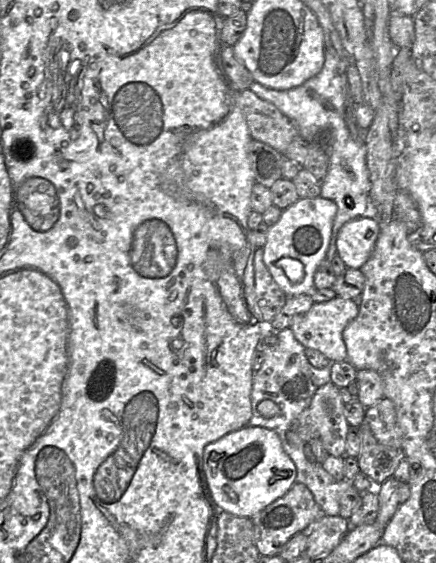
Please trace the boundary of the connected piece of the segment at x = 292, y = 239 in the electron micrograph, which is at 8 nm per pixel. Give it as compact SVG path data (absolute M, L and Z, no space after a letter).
M299 198L282 210L278 221L267 228L263 261L286 297L308 294L314 288L314 273L326 257L337 205L331 199Z

